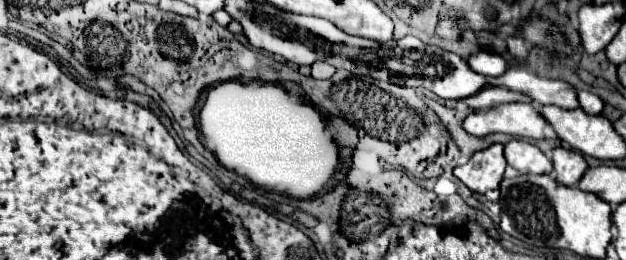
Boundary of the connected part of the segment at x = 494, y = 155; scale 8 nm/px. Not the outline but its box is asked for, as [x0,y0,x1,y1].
[454,144,506,194]

